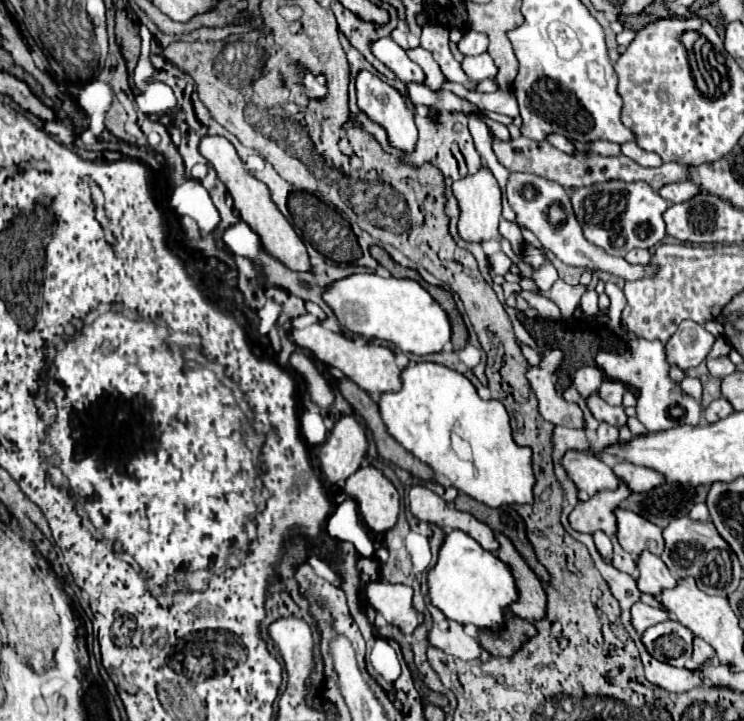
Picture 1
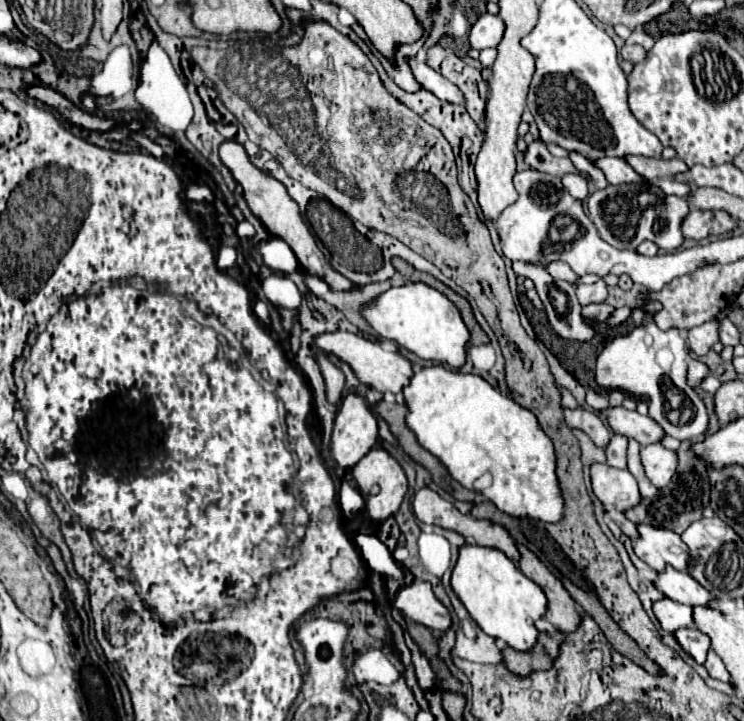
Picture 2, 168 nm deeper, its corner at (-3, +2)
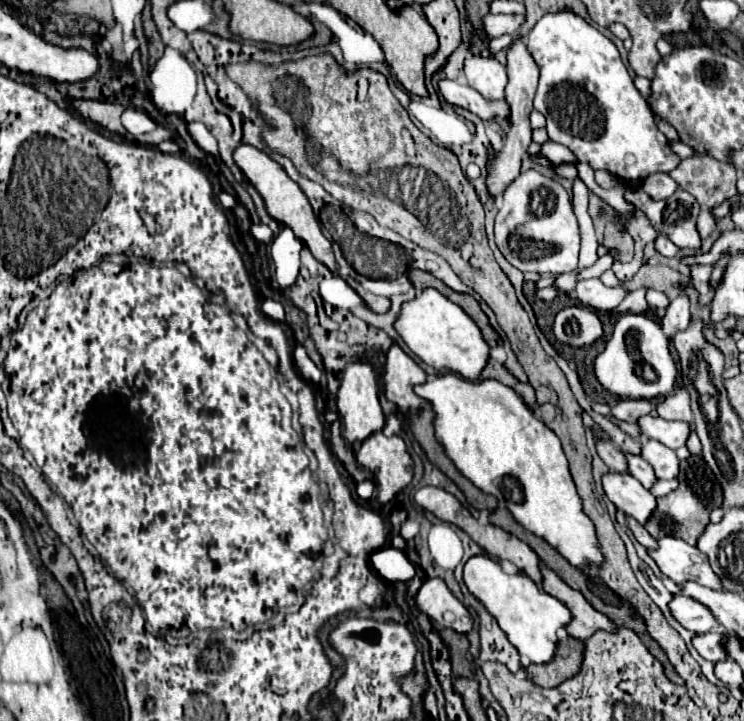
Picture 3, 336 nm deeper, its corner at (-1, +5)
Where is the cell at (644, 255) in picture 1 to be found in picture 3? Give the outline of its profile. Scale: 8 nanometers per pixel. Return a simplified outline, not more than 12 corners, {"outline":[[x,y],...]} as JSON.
{"outline":[[663,234],[657,236],[657,252],[675,258],[679,248]]}

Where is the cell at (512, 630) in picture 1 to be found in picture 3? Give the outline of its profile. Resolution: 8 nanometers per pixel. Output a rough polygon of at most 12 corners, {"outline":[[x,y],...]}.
{"outline":[[567,636],[551,664],[527,666],[529,680],[557,688],[581,670],[585,646]]}

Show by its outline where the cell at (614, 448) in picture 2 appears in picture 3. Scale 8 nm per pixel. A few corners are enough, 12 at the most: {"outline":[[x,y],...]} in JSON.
{"outline":[[627,456],[629,474],[647,490],[657,482],[641,456]]}

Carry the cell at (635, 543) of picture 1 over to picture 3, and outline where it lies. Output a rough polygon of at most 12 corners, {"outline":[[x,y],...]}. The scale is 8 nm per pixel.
{"outline":[[659,540],[649,550],[675,584],[697,582],[723,590],[707,554],[697,546]]}

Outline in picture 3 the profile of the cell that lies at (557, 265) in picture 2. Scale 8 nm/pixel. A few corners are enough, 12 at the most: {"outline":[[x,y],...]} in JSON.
{"outline":[[611,254],[599,258],[591,268],[579,272],[579,278],[601,276],[615,262]]}

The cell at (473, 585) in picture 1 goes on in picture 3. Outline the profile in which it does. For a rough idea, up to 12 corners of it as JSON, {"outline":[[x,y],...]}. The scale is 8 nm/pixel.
{"outline":[[471,558],[469,592],[525,660],[549,664],[563,602],[497,560]]}

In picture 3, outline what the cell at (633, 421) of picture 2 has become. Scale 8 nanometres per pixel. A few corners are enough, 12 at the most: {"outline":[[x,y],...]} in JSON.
{"outline":[[643,416],[639,426],[673,450],[691,434],[687,422]]}

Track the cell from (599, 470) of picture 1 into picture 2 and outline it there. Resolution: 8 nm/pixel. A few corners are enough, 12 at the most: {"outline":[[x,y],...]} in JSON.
{"outline":[[591,465],[593,493],[625,511],[641,501],[627,469]]}

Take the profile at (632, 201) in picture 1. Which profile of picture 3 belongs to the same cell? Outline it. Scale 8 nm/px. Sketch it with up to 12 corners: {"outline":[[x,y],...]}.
{"outline":[[641,188],[625,198],[679,248],[701,248],[699,204],[677,190],[655,202]]}

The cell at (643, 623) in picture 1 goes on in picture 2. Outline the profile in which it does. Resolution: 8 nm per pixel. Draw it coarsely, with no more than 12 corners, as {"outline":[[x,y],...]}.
{"outline":[[661,599],[653,613],[663,631],[691,627],[691,607]]}

